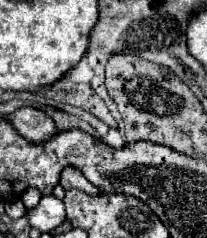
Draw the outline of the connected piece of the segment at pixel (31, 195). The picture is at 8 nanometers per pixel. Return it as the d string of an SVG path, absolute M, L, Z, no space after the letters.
M26 188L26 192L22 194L22 202L26 208L30 208L30 206L34 208L40 198L42 198L42 192L38 188Z

